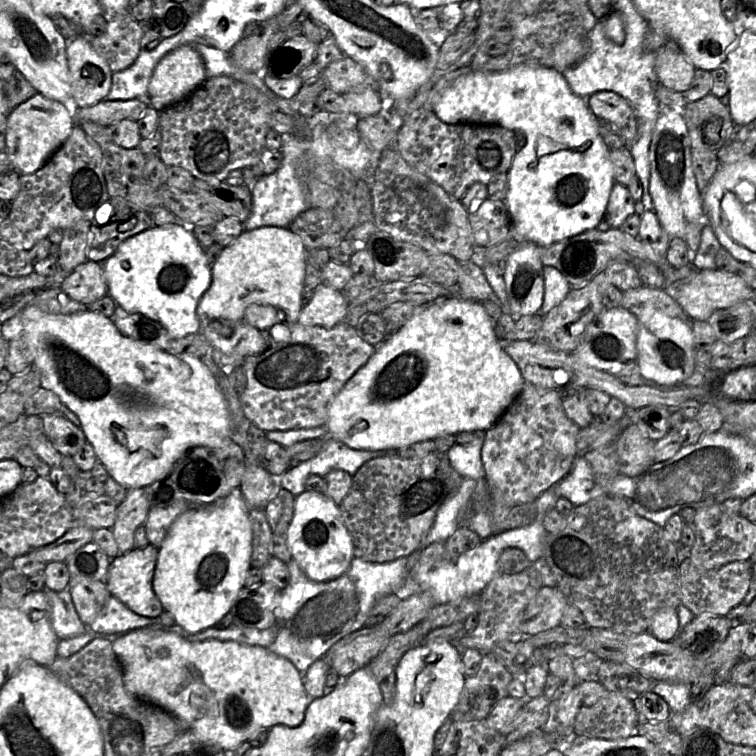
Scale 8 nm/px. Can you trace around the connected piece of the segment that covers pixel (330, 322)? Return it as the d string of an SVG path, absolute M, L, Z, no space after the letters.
M322 284L314 290L310 303L302 307L298 322L332 328L344 320L348 309L349 302L343 291Z

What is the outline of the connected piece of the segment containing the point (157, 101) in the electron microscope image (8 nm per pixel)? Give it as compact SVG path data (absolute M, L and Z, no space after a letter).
M182 45L167 53L154 69L148 86L148 103L163 111L188 97L206 80L199 52L192 45Z

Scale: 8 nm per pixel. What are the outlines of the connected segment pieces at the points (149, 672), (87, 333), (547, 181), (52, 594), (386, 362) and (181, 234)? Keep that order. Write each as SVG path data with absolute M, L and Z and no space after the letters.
M143 627L128 631L112 641L112 648L123 671L123 682L126 690L134 697L153 703L170 712L182 725L193 732L201 741L218 746L223 750L237 747L242 742L248 741L254 733L272 728L281 724L289 727L300 725L309 705L309 695L307 694L304 683L303 673L301 673L288 659L275 654L266 648L247 645L234 641L204 640L201 642L188 641L181 636L151 627Z
M29 305L14 317L3 322L2 334L2 338L8 342L19 337L26 340L32 353L35 371L40 376L41 386L54 392L60 401L77 415L87 441L94 448L97 460L105 467L109 476L127 489L148 487L155 481L162 479L187 449L195 446L220 447L227 438L231 437L230 417L226 400L216 377L200 358L189 354L176 355L133 340L123 335L110 318L99 312L86 310L68 315L49 314Z
M519 66L502 72L465 74L440 93L432 110L448 124L496 124L525 133L526 143L516 153L508 170L508 191L504 199L510 217L511 235L516 240L548 246L596 228L605 217L615 183L609 158L610 148L599 133L599 119L586 99L571 90L560 71L547 67Z
M45 588L51 606L51 626L59 639L67 639L85 633L88 626L80 619L69 589L54 591Z
M447 296L437 298L433 302L421 305L412 318L406 322L393 336L376 346L375 353L344 385L334 399L326 423L329 436L353 449L382 450L400 449L410 444L435 440L444 435L456 435L460 432L485 432L492 428L501 416L514 403L526 382L512 358L505 352L502 343L497 339L491 319L482 303L461 297Z
M154 225L123 241L102 266L108 295L117 305L159 322L173 339L201 333L197 306L210 286L212 273L191 228Z

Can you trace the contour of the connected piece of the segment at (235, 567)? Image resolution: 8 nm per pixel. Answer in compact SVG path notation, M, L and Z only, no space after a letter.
M239 488L213 504L200 505L181 514L171 525L158 557L153 576L153 590L163 608L171 612L176 624L191 633L213 627L231 608L235 598L244 587L251 567L253 531L249 507Z

